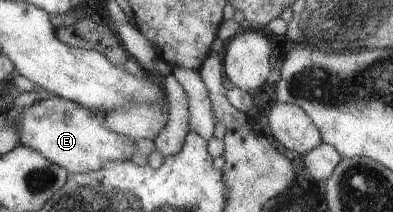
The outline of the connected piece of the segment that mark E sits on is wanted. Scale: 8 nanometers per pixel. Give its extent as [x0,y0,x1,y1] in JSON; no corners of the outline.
[16,95,137,173]

